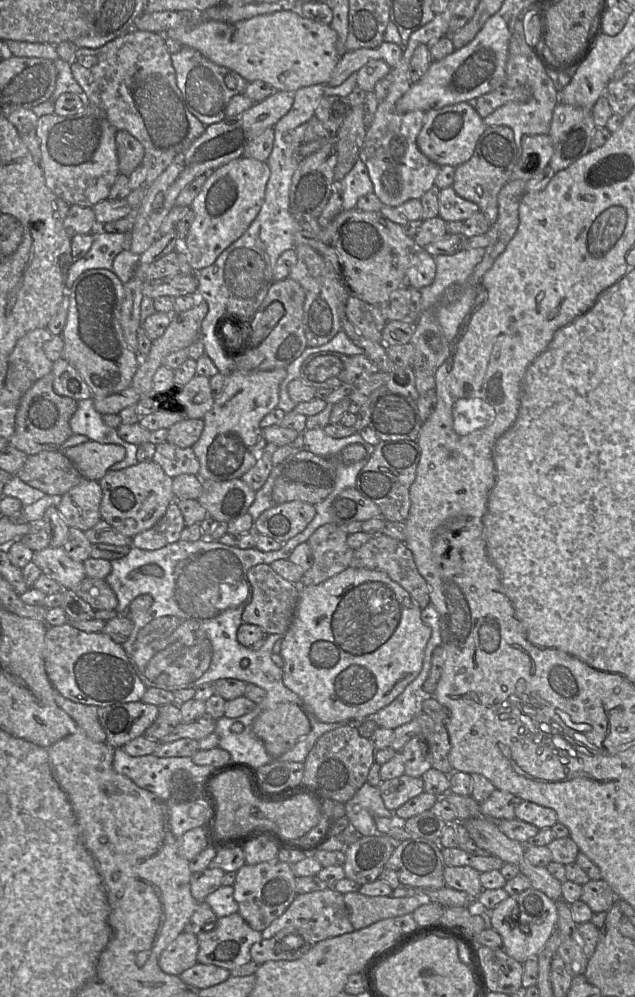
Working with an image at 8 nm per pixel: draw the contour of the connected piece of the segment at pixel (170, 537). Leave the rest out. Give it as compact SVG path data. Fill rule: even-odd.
M173 501L164 516L150 529L138 533L131 539L131 546L143 550L157 550L180 540L186 527L181 510Z

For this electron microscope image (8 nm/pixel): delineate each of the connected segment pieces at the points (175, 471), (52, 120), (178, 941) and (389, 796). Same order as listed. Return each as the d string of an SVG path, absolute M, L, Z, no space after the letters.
M167 441L155 445L153 461L159 464L168 476L171 478L181 474L198 476L200 463L192 447L181 448Z
M86 103L80 112L70 116L43 115L38 117L36 130L41 152L39 165L50 190L70 206L79 205L92 208L109 197L110 189L120 172L116 143L117 130L108 121L104 110L92 103Z
M183 931L162 951L159 967L167 974L179 976L197 963L197 953L197 935Z
M406 774L382 781L378 788L385 807L391 812L425 791L422 778L410 777Z

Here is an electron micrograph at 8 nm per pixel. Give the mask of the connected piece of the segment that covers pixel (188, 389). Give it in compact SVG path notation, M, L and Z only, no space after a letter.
M194 376L181 388L177 399L185 407L186 418L203 419L212 408L215 399L210 386L210 378Z

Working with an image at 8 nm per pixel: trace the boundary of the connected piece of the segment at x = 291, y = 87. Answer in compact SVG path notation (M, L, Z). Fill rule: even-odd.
M297 8L234 23L202 19L203 11L184 12L183 24L157 33L199 51L213 63L233 70L248 82L261 80L277 91L289 93L306 86L327 85L340 59L336 49L336 31L330 25L305 18Z

